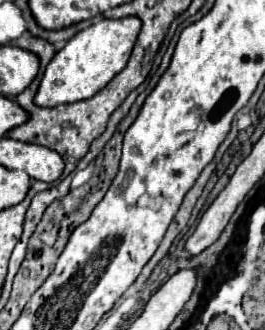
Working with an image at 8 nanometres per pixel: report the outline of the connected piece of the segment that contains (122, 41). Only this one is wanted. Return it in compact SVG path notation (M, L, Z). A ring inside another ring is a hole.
M127 16L119 20L97 20L89 28L77 32L65 48L61 48L49 62L39 90L35 94L35 104L39 106L61 106L77 100L87 100L107 86L129 62L133 46L141 30L141 20L137 16Z

